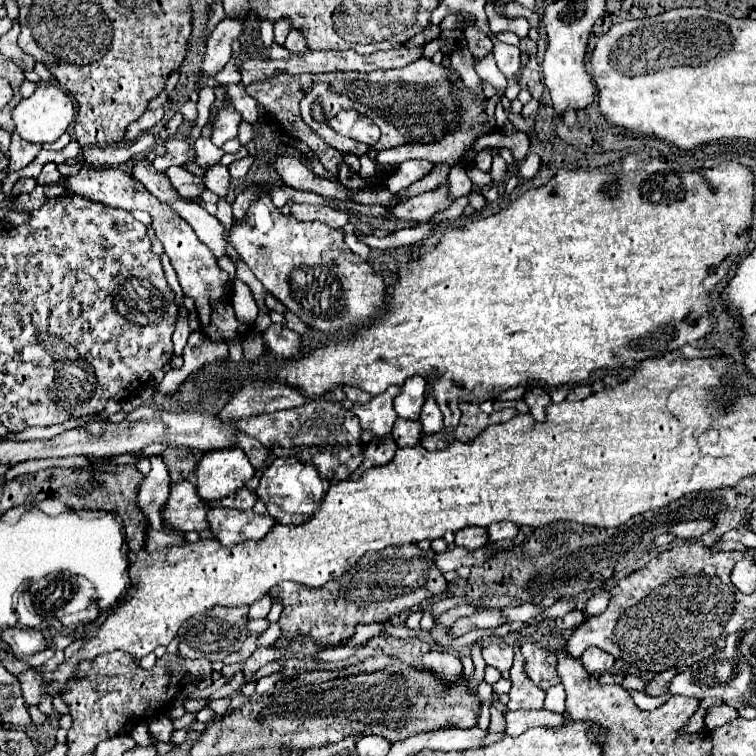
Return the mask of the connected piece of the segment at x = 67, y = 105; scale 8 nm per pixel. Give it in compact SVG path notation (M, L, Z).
M38 84L36 92L30 98L20 100L20 104L12 110L12 118L16 124L16 132L22 136L22 140L32 144L56 142L74 120L74 104L72 98L62 88L54 84Z

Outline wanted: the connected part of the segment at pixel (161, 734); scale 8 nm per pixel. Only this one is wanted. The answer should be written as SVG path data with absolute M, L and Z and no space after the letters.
M158 716L154 720L148 722L148 728L150 728L150 734L160 740L160 742L170 742L170 736L172 736L172 720L168 716Z

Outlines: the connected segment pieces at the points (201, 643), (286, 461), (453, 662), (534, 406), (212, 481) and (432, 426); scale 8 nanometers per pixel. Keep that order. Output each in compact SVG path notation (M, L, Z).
M214 606L212 610L204 612L204 614L192 616L178 630L180 658L188 658L188 660L206 658L210 662L224 660L228 654L236 652L242 646L242 642L248 638L248 632L246 632L248 616L246 614L248 614L248 606L238 606L238 608Z
M276 458L268 468L266 472L262 474L260 478L260 486L256 488L256 496L258 500L262 500L268 508L268 514L280 522L280 524L302 524L306 522L320 506L322 502L322 496L324 496L324 482L322 478L318 476L318 470L312 466L312 464L302 464L302 462L292 462L290 458Z
M430 650L422 656L422 668L438 676L444 684L454 684L462 678L462 662L448 650Z
M532 386L526 394L524 394L524 402L528 404L528 408L530 408L530 414L534 416L534 420L538 420L538 422L542 422L544 420L544 410L546 410L546 406L550 404L550 396L548 396L548 392L542 388L542 386Z
M238 446L206 452L196 466L196 492L204 502L218 502L244 488L254 466Z
M426 396L424 408L422 408L422 414L420 414L418 420L420 420L420 424L422 424L422 436L428 436L428 434L438 432L438 430L444 428L440 408L438 408L438 404L434 402L434 398L430 398L430 396Z

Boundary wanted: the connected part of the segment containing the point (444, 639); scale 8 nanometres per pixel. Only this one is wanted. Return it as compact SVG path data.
M435 624L430 631L432 638L441 646L448 648L452 645L455 638L448 634L448 627L443 624Z

